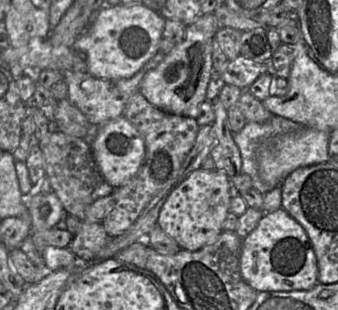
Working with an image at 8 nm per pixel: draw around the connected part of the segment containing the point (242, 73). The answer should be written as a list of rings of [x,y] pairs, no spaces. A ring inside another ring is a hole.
[[[239,55],[226,63],[220,80],[222,84],[247,89],[259,76],[267,72],[271,72],[269,62],[257,62]]]

